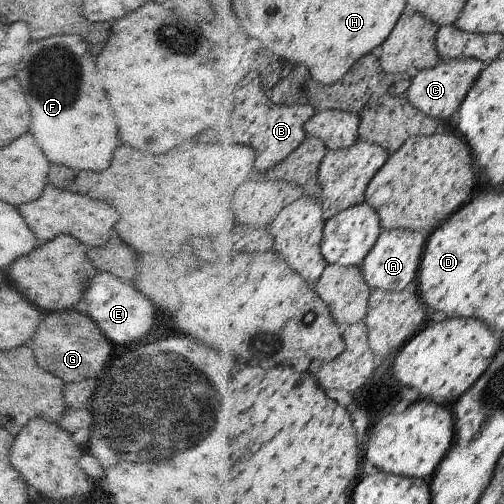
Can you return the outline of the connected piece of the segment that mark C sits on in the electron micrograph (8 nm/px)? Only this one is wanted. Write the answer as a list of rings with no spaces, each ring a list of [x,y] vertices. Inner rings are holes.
[[[474,57],[442,60],[436,68],[426,69],[414,75],[415,79],[408,94],[410,100],[414,106],[426,114],[444,122],[448,118],[452,118],[463,106],[464,101],[468,98],[468,91],[474,86],[475,80],[482,74],[486,65]]]

